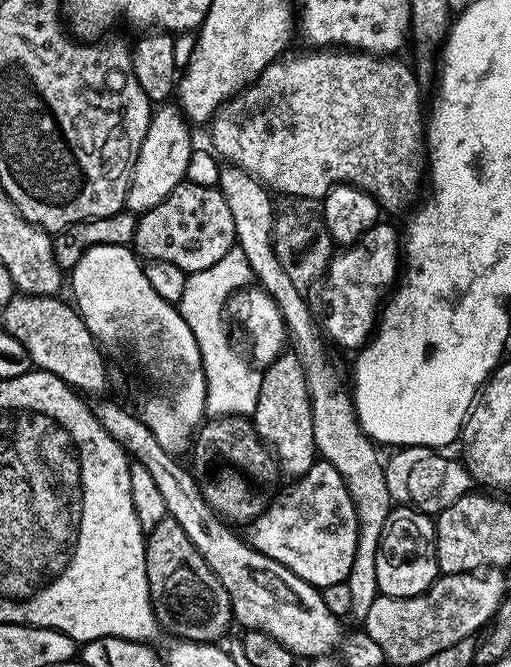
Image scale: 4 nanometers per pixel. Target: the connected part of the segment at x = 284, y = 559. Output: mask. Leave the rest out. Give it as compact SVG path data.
M317 462L306 475L299 477L293 484L296 485L289 492L282 493L273 504L271 501L264 511L247 525L248 543L266 554L266 558L282 562L282 566L286 566L294 574L298 574L298 578L310 582L316 588L326 590L335 584L345 583L350 574L350 566L354 566L354 550L358 550L358 518L342 474L338 474L334 466Z

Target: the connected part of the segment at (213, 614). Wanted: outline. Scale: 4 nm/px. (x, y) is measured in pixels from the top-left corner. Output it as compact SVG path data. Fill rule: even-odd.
M170 518L158 522L158 526L154 526L154 530L147 533L144 553L146 554L146 574L150 586L152 609L157 622L160 623L161 629L165 633L173 632L171 635L181 640L211 644L219 641L221 639L219 636L228 627L233 627L232 603L226 594L226 586L222 586L222 582L216 577L214 570L210 570L210 566L206 566L202 554L198 554L194 542L190 542L190 538L186 538L186 530L182 530L182 526L178 526L178 522L174 522Z

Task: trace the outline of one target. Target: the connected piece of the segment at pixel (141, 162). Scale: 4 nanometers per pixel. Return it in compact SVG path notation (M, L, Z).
M164 102L153 111L152 121L146 130L146 138L138 150L136 165L132 171L132 181L128 187L127 211L133 214L149 212L158 202L179 186L185 183L187 167L194 155L192 148L192 132L179 107L172 102Z

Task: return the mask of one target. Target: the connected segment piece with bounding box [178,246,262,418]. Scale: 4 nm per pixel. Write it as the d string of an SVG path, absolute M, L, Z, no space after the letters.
M234 246L214 266L206 266L206 270L191 273L186 282L186 290L182 290L182 298L178 305L179 312L186 320L190 330L197 339L201 351L201 365L205 370L207 415L212 418L221 416L251 417L254 406L258 402L258 390L262 372L251 359L232 345L228 337L226 321L226 305L233 292L253 283L254 277L250 262L239 246Z

